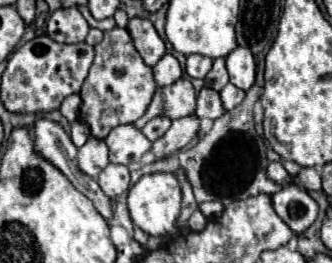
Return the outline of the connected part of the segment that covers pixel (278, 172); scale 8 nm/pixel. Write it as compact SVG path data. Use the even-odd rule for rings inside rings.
M270 162L268 164L268 178L274 180L274 182L286 182L286 180L290 180L290 176L284 170L282 162Z

